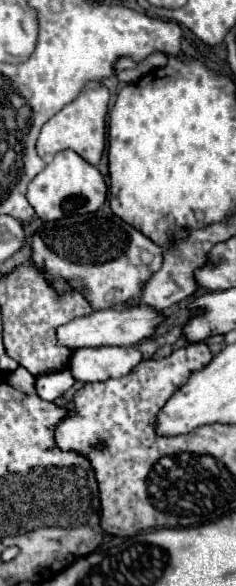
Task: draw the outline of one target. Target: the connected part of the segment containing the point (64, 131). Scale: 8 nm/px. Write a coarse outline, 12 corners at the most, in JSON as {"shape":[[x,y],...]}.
{"shape":[[88,81],[42,125],[40,157],[72,149],[96,165],[104,153],[110,91]]}

